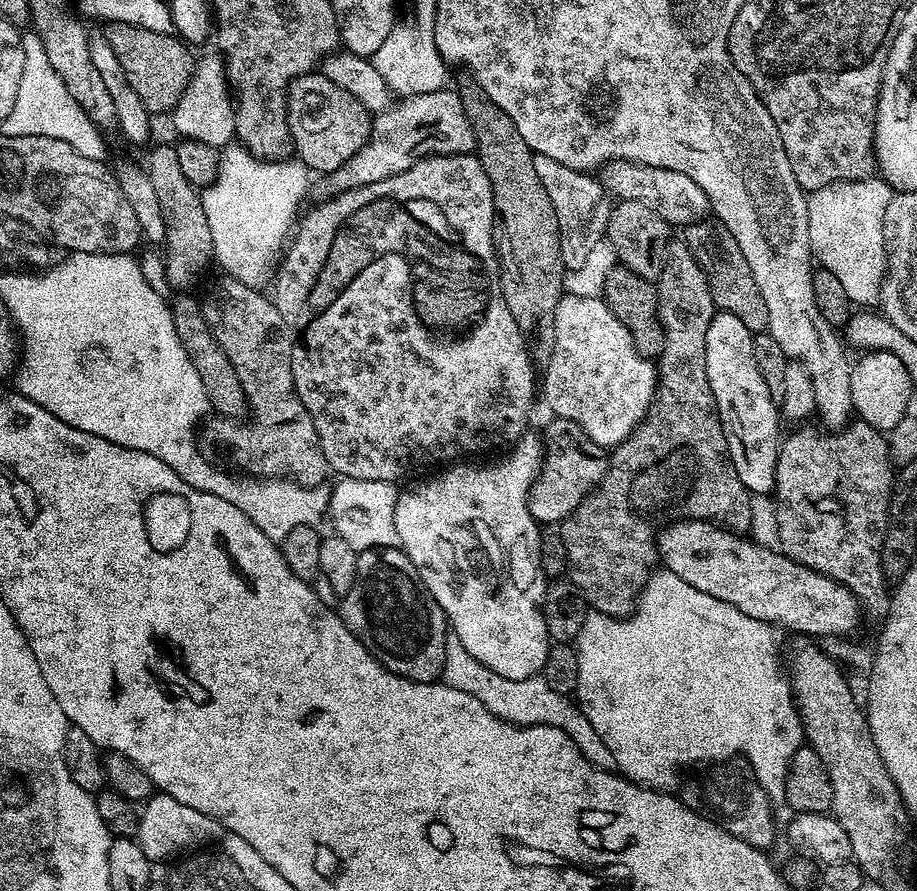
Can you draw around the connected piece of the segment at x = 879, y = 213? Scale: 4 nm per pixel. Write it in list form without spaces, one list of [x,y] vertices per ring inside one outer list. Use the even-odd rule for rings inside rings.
[[[882,178],[867,180],[839,180],[827,184],[808,196],[808,225],[810,226],[810,246],[815,263],[830,270],[839,284],[846,289],[846,294],[856,306],[879,305],[882,294],[884,271],[888,259],[884,253],[884,231],[882,222],[886,218],[886,206],[890,206],[894,189]]]

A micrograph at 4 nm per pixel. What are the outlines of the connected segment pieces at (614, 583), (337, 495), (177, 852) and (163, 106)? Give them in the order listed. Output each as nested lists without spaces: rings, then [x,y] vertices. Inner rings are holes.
[[[669,239],[662,274],[655,285],[660,321],[664,327],[656,396],[642,423],[621,444],[611,449],[608,469],[596,489],[558,528],[562,542],[566,542],[572,583],[588,601],[591,611],[613,618],[631,616],[635,612],[636,601],[657,567],[656,533],[665,524],[673,520],[711,520],[713,524],[737,534],[747,533],[751,526],[752,496],[734,470],[726,446],[726,434],[710,390],[710,378],[706,378],[706,330],[710,330],[712,316],[718,309],[712,301],[706,274],[702,274],[683,239]]]
[[[345,476],[331,485],[331,496],[327,515],[332,518],[335,535],[342,537],[357,554],[369,548],[394,548],[400,543],[398,526],[395,525],[396,497],[395,483],[370,482],[362,478]]]
[[[153,794],[149,800],[143,801],[139,809],[140,825],[135,839],[142,846],[142,854],[153,862],[168,860],[171,856],[183,857],[197,850],[207,849],[225,835],[225,828],[214,818],[202,814],[202,810],[194,810],[178,802],[178,798],[170,798],[163,794]],[[208,844],[208,845],[207,845]],[[184,852],[184,853],[183,853]]]
[[[120,19],[111,21],[107,28],[110,47],[114,49],[114,55],[118,57],[118,63],[122,65],[130,86],[134,86],[138,98],[142,98],[142,106],[146,106],[150,114],[171,113],[187,90],[192,77],[193,49],[172,32],[146,30],[142,26],[124,24]]]

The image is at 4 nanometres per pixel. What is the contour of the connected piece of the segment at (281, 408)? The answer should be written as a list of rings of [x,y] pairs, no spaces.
[[[221,275],[221,280],[202,296],[201,312],[213,332],[218,346],[225,352],[234,371],[238,374],[238,381],[242,384],[247,400],[247,411],[252,420],[208,418],[202,424],[202,440],[214,447],[220,448],[225,444],[232,448],[228,456],[240,467],[241,473],[257,478],[271,478],[274,480],[291,480],[303,487],[318,487],[323,485],[330,476],[330,469],[326,462],[326,454],[322,454],[322,446],[318,438],[318,430],[314,430],[314,422],[302,406],[302,398],[298,398],[294,386],[292,373],[292,333],[293,329],[282,322],[282,314],[278,314],[275,303],[263,295],[263,291],[246,286],[232,276]]]

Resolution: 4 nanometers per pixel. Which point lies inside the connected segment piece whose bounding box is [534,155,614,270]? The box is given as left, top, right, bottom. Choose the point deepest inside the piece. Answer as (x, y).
(583, 207)

